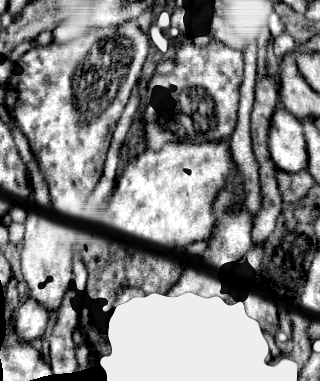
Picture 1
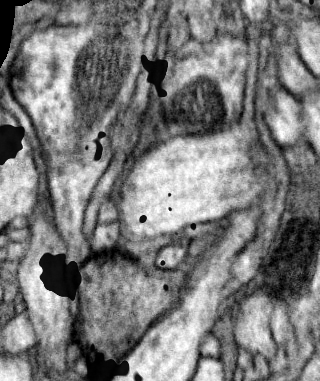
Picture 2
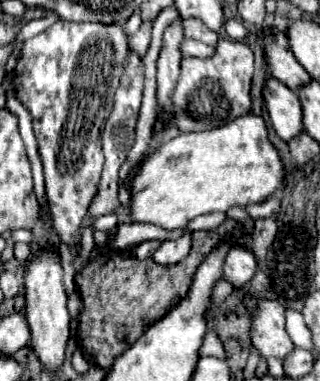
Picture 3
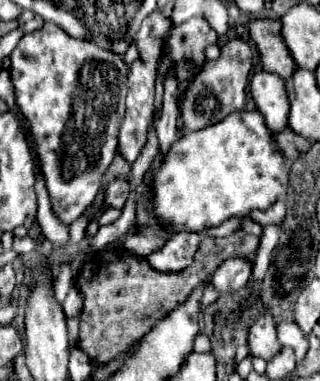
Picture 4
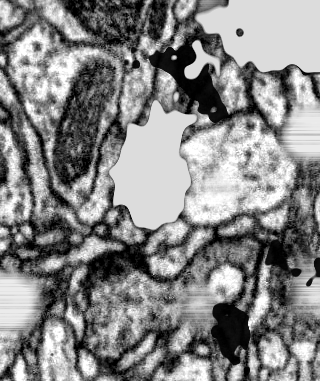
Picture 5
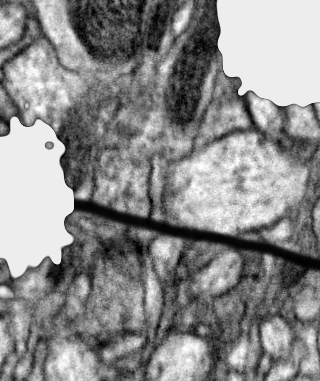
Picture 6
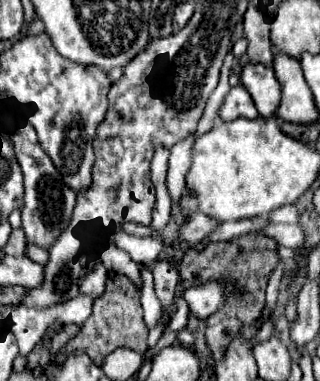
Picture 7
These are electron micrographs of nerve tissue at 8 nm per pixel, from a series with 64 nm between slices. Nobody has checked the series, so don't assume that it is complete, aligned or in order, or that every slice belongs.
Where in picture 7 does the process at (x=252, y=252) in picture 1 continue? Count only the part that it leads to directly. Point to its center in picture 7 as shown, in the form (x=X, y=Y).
(x=205, y=300)

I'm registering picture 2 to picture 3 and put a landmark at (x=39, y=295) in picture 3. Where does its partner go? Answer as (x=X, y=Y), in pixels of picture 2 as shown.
(x=40, y=296)

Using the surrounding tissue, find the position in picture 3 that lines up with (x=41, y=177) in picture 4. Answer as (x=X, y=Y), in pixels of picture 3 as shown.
(x=40, y=178)

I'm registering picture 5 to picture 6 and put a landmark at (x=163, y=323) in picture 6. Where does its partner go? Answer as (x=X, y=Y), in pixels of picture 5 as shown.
(x=161, y=341)

